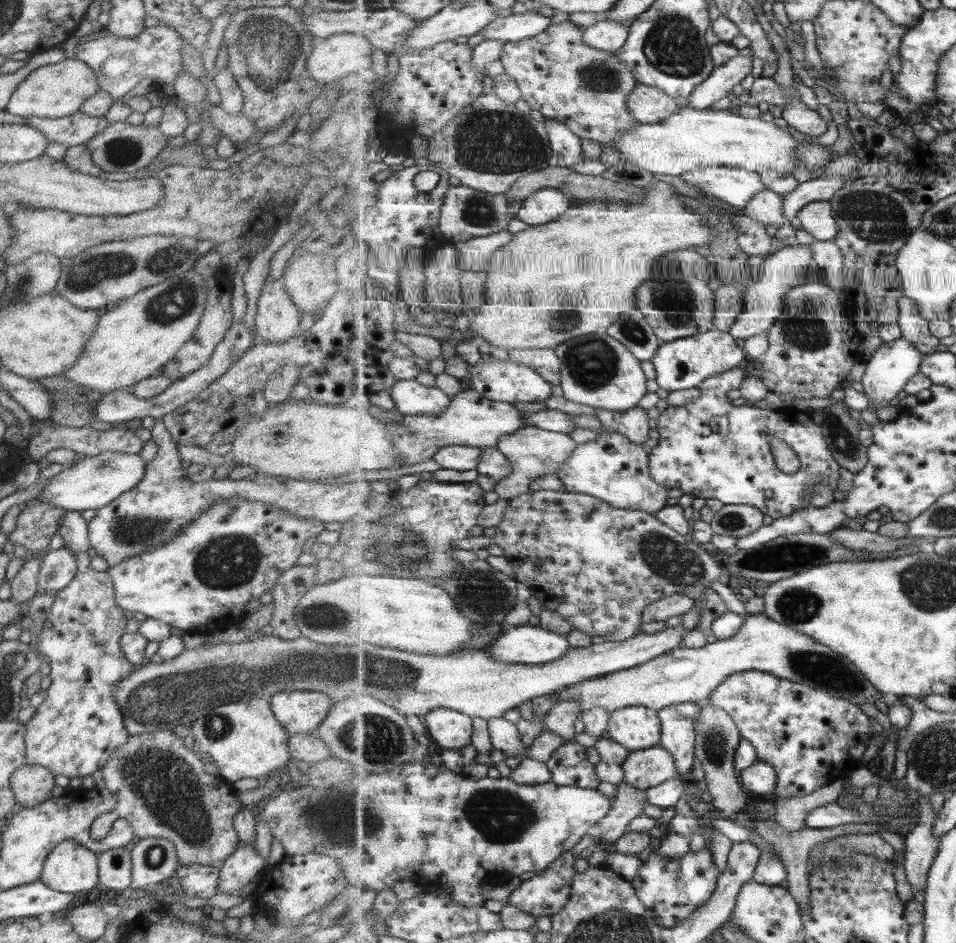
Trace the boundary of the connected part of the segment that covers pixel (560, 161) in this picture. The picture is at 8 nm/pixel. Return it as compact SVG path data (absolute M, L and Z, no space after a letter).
M546 119L547 132L549 133L554 156L551 165L554 167L570 167L583 161L583 146L581 138L565 124L553 119Z

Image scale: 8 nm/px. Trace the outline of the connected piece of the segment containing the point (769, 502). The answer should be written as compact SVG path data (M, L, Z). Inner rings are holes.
M741 367L731 368L731 370L726 370L718 375L713 375L707 377L699 386L700 395L685 403L682 406L673 407L668 406L663 412L661 412L660 416L658 417L658 424L657 430L660 434L660 439L658 443L654 447L650 447L650 471L651 476L654 477L655 482L658 482L661 486L666 486L667 488L680 488L684 494L690 494L693 498L704 498L709 500L709 498L716 498L720 500L724 505L751 505L755 508L759 509L763 514L767 514L773 519L778 519L784 516L789 516L793 514L797 509L804 505L805 501L809 501L810 508L817 508L821 509L834 502L838 496L839 491L839 480L842 478L842 466L838 463L838 460L835 460L833 453L828 445L828 439L825 436L824 426L822 424L817 425L813 424L811 421L812 414L809 411L803 410L800 411L792 408L791 406L787 406L786 409L783 411L781 410L773 410L757 408L752 406L747 406L745 404L740 406L733 406L731 404L731 398L727 396L729 392L733 389L740 389L742 387L743 379L745 378L745 372L741 370ZM767 435L771 435L771 437L775 436L777 439L781 439L784 441L796 454L800 461L800 467L798 471L792 474L785 474L777 468L777 464L775 464L775 456L773 456L773 452L771 452L771 444L769 444L769 438Z

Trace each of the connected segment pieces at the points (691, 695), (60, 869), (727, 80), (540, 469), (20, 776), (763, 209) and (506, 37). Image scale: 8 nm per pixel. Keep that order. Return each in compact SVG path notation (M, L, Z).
M764 612L748 616L739 634L733 638L718 639L699 649L678 647L636 668L595 677L561 691L558 703L577 700L582 712L597 706L606 708L610 713L631 706L660 711L673 704L705 703L723 680L727 680L727 675L749 670L771 673L813 689L822 689L845 697L853 704L871 703L883 712L890 711L885 702L878 702L881 693L851 660L807 635L771 620Z
M63 840L45 857L39 880L57 892L75 894L98 883L97 855L88 848Z
M736 56L727 64L715 67L711 76L695 87L688 96L687 105L697 110L707 110L721 98L731 96L733 86L741 84L745 76L753 70L753 58L749 56Z
M536 427L519 428L519 431L513 434L501 436L497 447L508 458L512 471L494 484L493 490L498 494L498 499L509 500L528 493L531 482L538 476L558 474L563 463L576 451L577 445L568 434L549 432Z
M23 764L9 779L18 808L30 807L47 800L51 797L49 792L53 785L53 775L38 765Z
M761 190L761 194L753 197L745 206L744 215L759 220L765 226L773 225L776 228L787 221L783 215L782 196L769 190Z
M529 10L526 13L511 14L506 17L495 17L478 33L487 40L504 40L505 43L530 39L542 32L551 24L551 17Z

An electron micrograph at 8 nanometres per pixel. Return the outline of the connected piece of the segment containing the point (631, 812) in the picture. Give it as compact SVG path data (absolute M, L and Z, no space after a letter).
M627 781L617 785L612 809L597 824L603 830L598 838L604 847L606 844L607 848L611 847L612 842L615 844L627 832L629 824L643 814L647 797L646 790Z

